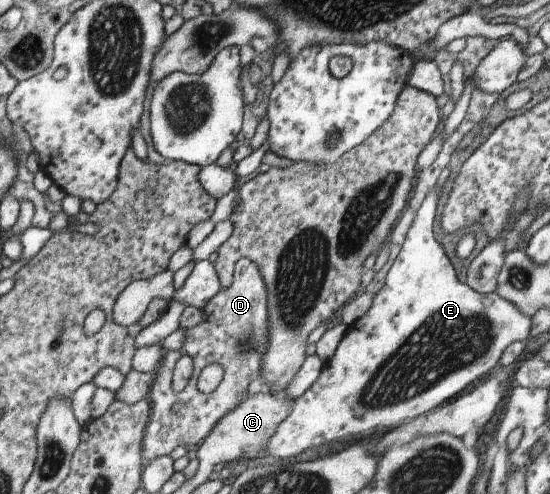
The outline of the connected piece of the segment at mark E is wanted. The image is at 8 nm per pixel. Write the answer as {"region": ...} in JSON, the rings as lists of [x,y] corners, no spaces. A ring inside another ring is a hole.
{"region":[[[435,185],[425,194],[399,254],[387,270],[383,286],[374,294],[371,306],[363,317],[348,326],[331,359],[322,364],[319,377],[295,399],[287,416],[277,424],[264,445],[263,454],[289,458],[330,442],[360,437],[376,430],[395,429],[443,402],[449,402],[465,390],[465,386],[483,378],[509,344],[529,340],[531,317],[496,293],[479,294],[456,279],[442,245],[433,237],[432,224],[438,198]]]}

